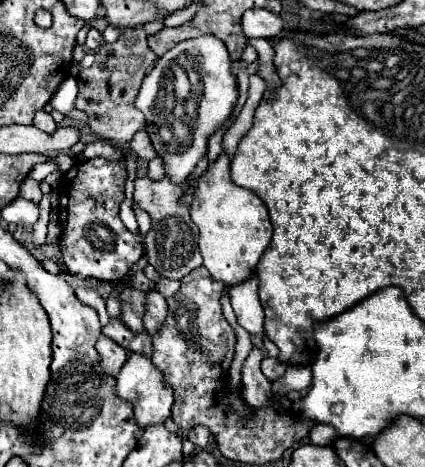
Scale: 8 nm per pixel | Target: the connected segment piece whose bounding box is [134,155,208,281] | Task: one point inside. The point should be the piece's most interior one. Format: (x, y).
(171, 245)

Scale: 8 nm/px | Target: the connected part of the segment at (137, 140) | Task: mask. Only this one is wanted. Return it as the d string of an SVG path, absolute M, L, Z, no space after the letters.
M140 129L136 135L134 135L134 139L132 139L132 143L130 143L130 149L138 155L138 157L142 157L142 159L154 159L154 157L158 157L158 153L154 151L154 147L152 147L152 143L150 143L150 137L148 137L148 133L144 131L144 129Z

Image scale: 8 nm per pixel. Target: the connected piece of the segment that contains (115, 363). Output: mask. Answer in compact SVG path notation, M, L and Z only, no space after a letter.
M100 335L98 337L98 343L96 343L96 349L100 353L100 367L110 373L110 375L116 375L120 371L120 367L124 365L124 361L128 359L128 353L126 349L122 349L116 341L112 341L110 337L106 335Z

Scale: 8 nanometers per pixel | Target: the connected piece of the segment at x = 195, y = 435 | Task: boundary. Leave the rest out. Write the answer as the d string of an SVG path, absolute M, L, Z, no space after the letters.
M194 427L194 429L188 433L188 439L190 439L196 447L204 449L204 447L208 445L208 441L210 441L210 431L208 431L206 427Z

